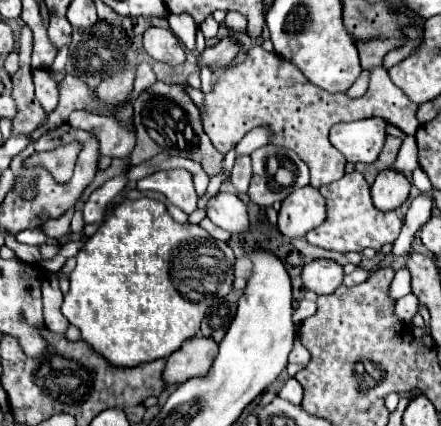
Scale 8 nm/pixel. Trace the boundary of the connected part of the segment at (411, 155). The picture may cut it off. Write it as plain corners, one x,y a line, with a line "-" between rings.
387,125
387,133
403,139
403,145
401,145
401,151
399,151
399,157
397,157
397,163
393,165
393,169
403,171
403,173
405,171
415,171
419,167
419,161
417,161
417,141
413,137
407,137
401,129
399,131
395,131
395,127
391,129
391,125

